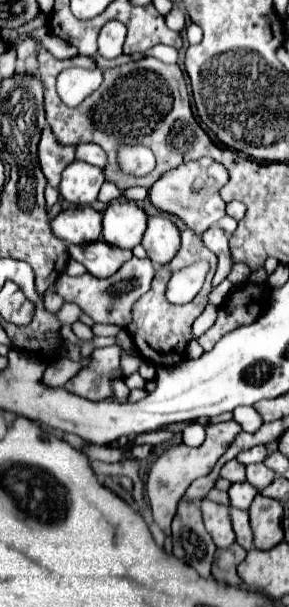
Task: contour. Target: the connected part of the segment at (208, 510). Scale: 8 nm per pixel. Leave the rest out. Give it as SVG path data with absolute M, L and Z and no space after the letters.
M203 499L201 513L203 513L205 529L213 537L219 549L227 549L231 543L235 543L235 533L231 529L231 519L229 519L229 507Z

